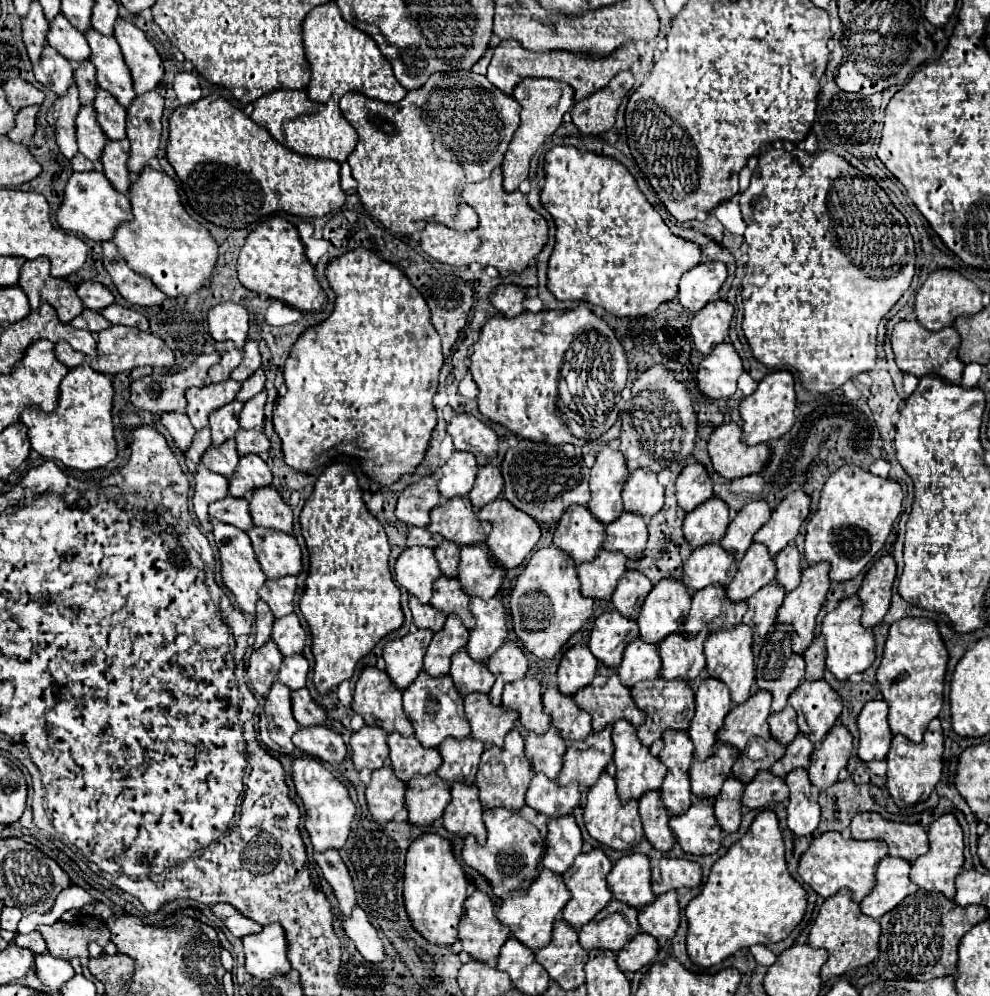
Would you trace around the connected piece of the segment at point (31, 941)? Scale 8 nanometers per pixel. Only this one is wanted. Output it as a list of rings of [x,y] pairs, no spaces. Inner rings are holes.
[[[31,931],[27,935],[17,935],[15,937],[15,943],[19,947],[25,947],[25,949],[33,949],[33,953],[41,953],[47,945],[43,941],[43,937],[37,933],[37,931]]]

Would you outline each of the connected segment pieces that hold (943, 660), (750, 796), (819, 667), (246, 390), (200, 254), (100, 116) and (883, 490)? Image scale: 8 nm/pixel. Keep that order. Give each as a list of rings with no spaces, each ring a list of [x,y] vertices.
[[[923,617],[899,619],[891,625],[881,665],[877,669],[877,685],[883,701],[889,705],[889,727],[893,733],[909,741],[923,741],[923,733],[943,705],[943,681],[947,669],[947,649],[941,641],[937,625]]]
[[[759,771],[755,779],[747,783],[741,803],[747,809],[763,809],[767,803],[781,803],[787,797],[787,785],[781,777],[775,777],[771,771]]]
[[[815,639],[813,645],[803,653],[803,659],[807,663],[805,681],[823,679],[823,671],[825,671],[825,647],[823,647],[823,639]]]
[[[257,369],[249,379],[243,381],[243,387],[237,393],[237,399],[241,403],[245,403],[245,401],[249,401],[253,395],[257,395],[263,389],[265,389],[265,373],[263,373],[263,369]]]
[[[147,165],[135,183],[131,183],[129,193],[133,219],[123,221],[113,235],[113,243],[119,247],[127,265],[147,275],[167,297],[199,291],[213,275],[219,247],[209,231],[187,215],[179,201],[175,181],[165,171]]]
[[[97,89],[93,107],[97,113],[97,123],[103,129],[103,133],[113,141],[125,139],[127,111],[123,109],[123,105],[119,105],[119,101],[115,101],[115,97],[111,97],[111,93],[107,93],[105,89]]]
[[[845,465],[837,469],[823,485],[821,499],[819,499],[819,509],[807,523],[807,535],[805,535],[805,559],[809,565],[827,561],[831,565],[829,579],[837,583],[845,583],[853,577],[857,577],[861,571],[869,567],[869,563],[875,559],[875,555],[883,549],[887,535],[891,533],[891,527],[895,519],[901,513],[901,501],[903,501],[903,491],[897,481],[891,479],[881,479],[861,467],[855,465]]]

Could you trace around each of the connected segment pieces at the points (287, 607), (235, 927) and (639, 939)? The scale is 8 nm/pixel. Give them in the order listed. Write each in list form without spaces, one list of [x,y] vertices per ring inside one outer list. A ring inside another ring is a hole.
[[[279,577],[279,581],[267,579],[265,585],[259,589],[259,597],[271,607],[275,617],[283,617],[293,611],[295,591],[295,577]]]
[[[217,903],[217,905],[211,907],[211,911],[213,911],[215,917],[219,917],[225,923],[225,927],[231,931],[233,937],[239,937],[241,939],[245,935],[251,935],[251,933],[259,933],[261,931],[261,925],[259,923],[243,917],[235,907],[231,907],[227,903]]]
[[[639,933],[635,935],[633,941],[629,941],[627,947],[623,947],[617,953],[617,965],[619,969],[625,971],[639,971],[641,967],[645,967],[647,963],[653,961],[653,957],[657,955],[657,941],[655,937],[647,935],[647,933]]]

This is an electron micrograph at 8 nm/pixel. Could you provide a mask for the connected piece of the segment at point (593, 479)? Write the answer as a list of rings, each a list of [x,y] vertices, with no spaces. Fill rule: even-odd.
[[[605,445],[599,451],[597,461],[591,469],[591,477],[589,477],[591,501],[587,505],[591,515],[603,525],[615,521],[623,513],[621,489],[627,477],[629,477],[629,471],[627,471],[623,453]]]

